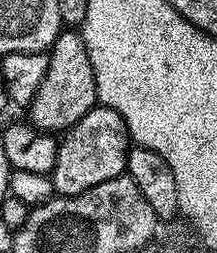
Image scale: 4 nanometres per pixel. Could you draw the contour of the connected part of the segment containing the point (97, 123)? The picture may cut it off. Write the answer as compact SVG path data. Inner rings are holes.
M98 104L60 138L55 167L51 174L54 194L74 197L99 183L107 183L107 179L122 176L127 169L130 147L131 138L119 111Z

